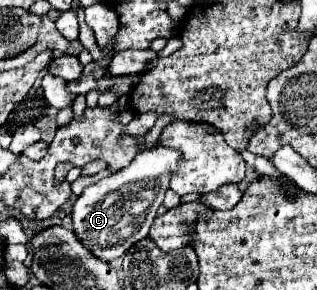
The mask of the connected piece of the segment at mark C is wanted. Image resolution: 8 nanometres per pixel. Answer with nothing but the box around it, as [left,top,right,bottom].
[71,148,181,262]

